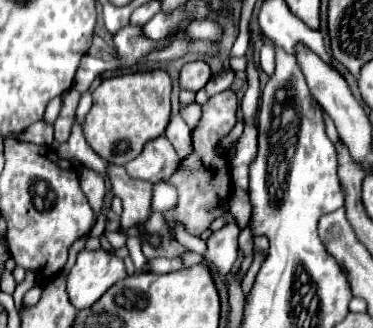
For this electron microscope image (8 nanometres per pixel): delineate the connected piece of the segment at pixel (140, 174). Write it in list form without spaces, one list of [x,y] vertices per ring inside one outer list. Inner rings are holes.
[[[166,136],[154,138],[144,146],[140,156],[136,156],[132,162],[126,164],[126,170],[132,178],[148,180],[152,184],[166,180],[174,174],[178,168],[180,158],[174,150],[174,146],[168,142]]]

